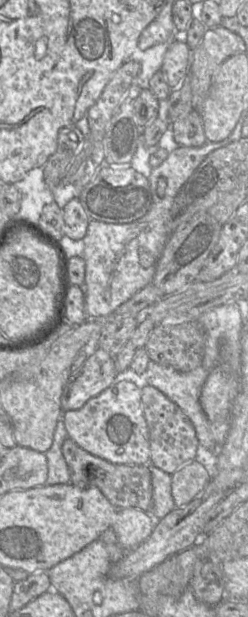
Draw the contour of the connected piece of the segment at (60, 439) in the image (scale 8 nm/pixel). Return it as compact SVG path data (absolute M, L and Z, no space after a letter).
M62 419L57 421L51 447L44 453L47 459L47 485L70 483L70 472L63 457L61 447L68 434Z

